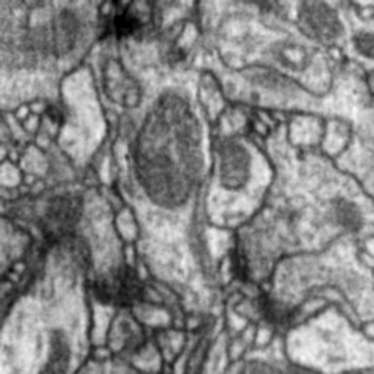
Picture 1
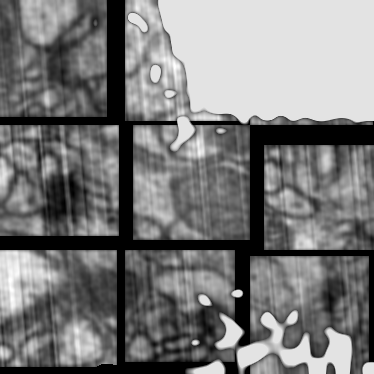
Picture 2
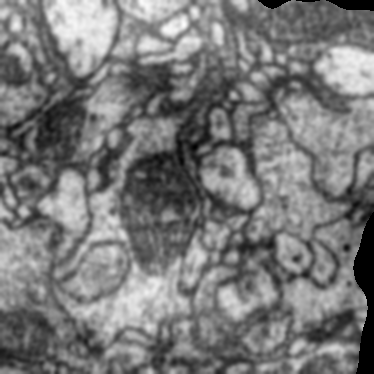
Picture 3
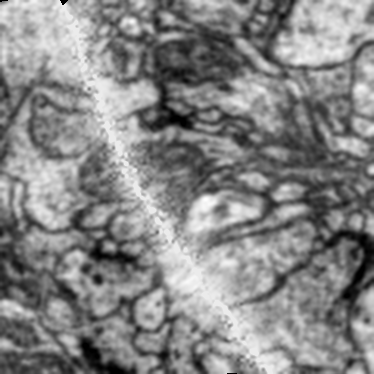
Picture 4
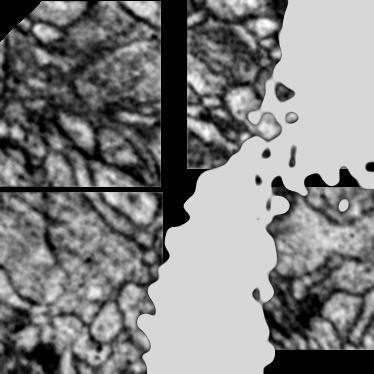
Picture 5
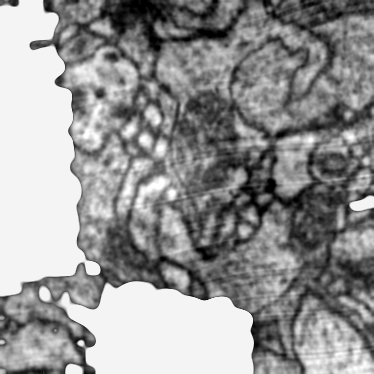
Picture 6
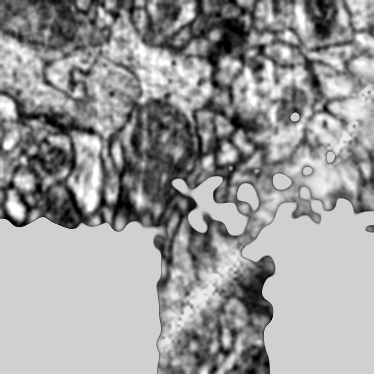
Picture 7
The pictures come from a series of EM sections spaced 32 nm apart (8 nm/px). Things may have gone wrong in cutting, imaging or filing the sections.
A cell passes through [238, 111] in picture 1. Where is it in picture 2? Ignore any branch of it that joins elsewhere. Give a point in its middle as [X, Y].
[269, 177]

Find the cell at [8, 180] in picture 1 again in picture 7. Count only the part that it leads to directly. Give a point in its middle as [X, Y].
[25, 180]

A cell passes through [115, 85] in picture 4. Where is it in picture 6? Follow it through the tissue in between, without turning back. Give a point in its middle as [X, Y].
[293, 148]

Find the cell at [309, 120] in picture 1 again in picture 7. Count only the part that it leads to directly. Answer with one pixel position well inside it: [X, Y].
[326, 128]

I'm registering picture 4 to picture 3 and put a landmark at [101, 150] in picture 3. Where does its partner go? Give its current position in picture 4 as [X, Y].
[190, 110]

